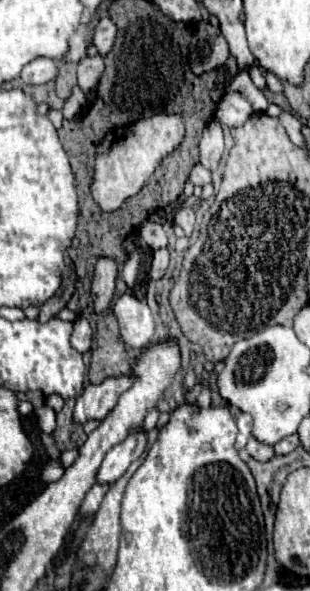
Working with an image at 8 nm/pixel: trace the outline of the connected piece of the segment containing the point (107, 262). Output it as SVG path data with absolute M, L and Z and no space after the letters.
M100 258L94 268L94 280L92 280L92 296L94 296L94 310L100 314L108 308L112 296L114 296L114 284L118 276L118 266L110 258Z

